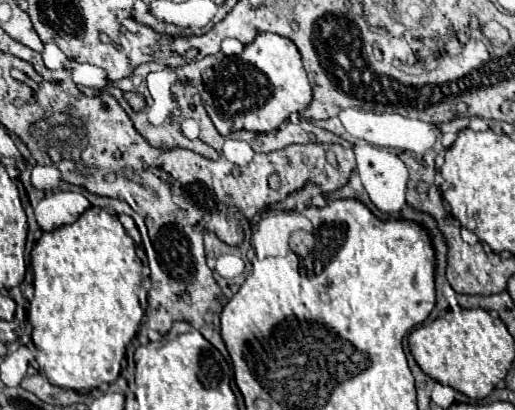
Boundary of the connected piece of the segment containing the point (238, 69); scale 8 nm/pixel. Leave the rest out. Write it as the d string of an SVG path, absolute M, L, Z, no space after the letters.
M260 33L238 57L226 57L214 69L214 75L206 81L202 101L222 135L240 129L268 133L278 129L292 113L310 105L312 85L294 43L276 33Z

